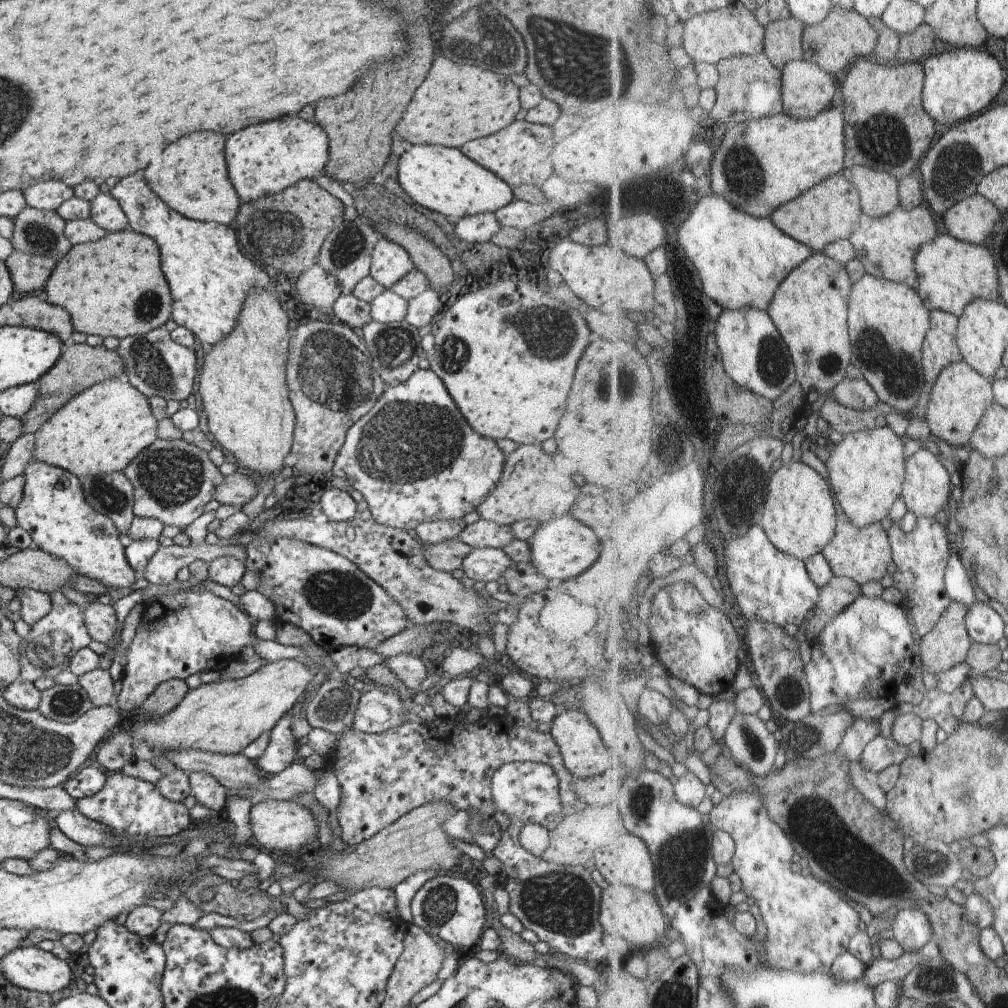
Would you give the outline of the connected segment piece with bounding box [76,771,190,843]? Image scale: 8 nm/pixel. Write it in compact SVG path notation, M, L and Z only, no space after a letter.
M122 771L106 777L104 788L86 798L76 801L78 810L88 818L106 824L113 838L128 838L131 843L142 842L144 838L172 836L186 829L190 822L188 808L182 802L172 802L164 798L155 784L138 777L128 776Z

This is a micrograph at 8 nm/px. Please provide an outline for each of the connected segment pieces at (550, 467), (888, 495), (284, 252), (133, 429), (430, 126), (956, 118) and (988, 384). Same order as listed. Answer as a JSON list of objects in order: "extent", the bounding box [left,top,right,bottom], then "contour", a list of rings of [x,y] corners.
[{"extent":[477,445,585,525],"contour":[[[519,445],[514,452],[505,456],[501,478],[478,505],[477,512],[482,519],[499,525],[511,525],[526,519],[545,523],[569,514],[584,490],[585,485],[576,477],[556,468],[551,455],[546,454],[541,445]]]},{"extent":[828,426,908,528],"contour":[[[892,426],[862,431],[845,436],[828,461],[830,478],[839,503],[858,528],[878,524],[890,516],[898,498],[905,494],[908,476],[906,444],[908,437],[900,436]]]},{"extent":[236,179,343,272],"contour":[[[312,179],[300,180],[277,194],[242,203],[236,216],[236,232],[241,252],[256,264],[274,264],[286,272],[304,272],[317,264],[324,240],[343,222],[342,202],[320,188]]]},{"extent":[32,377,157,481],"contour":[[[114,377],[99,382],[78,396],[74,396],[60,410],[57,410],[52,418],[48,418],[42,424],[42,428],[35,432],[36,444],[32,456],[44,464],[75,474],[80,481],[99,474],[123,472],[144,448],[157,439],[157,421],[149,399],[134,388],[128,378]]]},{"extent":[396,54,521,149],"contour":[[[444,54],[439,55],[433,60],[424,84],[416,90],[408,110],[398,122],[396,132],[412,145],[442,145],[461,149],[468,141],[498,132],[516,121],[516,114],[521,107],[519,89],[512,83],[510,76],[484,70],[476,65],[456,64],[450,58],[444,58]]]},{"extent":[924,47,1006,125],"contour":[[[957,47],[924,61],[927,68],[925,105],[928,112],[944,124],[958,125],[990,109],[1006,86],[1004,66],[984,48]]]},{"extent":[928,361,998,447],"contour":[[[968,361],[951,364],[938,379],[928,405],[928,422],[933,434],[953,447],[967,447],[988,410],[998,402],[995,382]]]}]

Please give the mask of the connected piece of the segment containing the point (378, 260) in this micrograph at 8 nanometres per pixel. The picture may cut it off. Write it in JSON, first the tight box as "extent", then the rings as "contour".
{"extent":[369,238,414,289],"contour":[[[384,238],[378,240],[371,257],[369,276],[385,289],[397,284],[414,269],[408,252]]]}

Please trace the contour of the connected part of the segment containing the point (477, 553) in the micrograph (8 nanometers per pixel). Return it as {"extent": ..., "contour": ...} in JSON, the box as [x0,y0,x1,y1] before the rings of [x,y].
{"extent":[461,548,511,583],"contour":[[[475,548],[464,558],[461,569],[466,577],[487,583],[503,576],[511,562],[502,548]]]}

